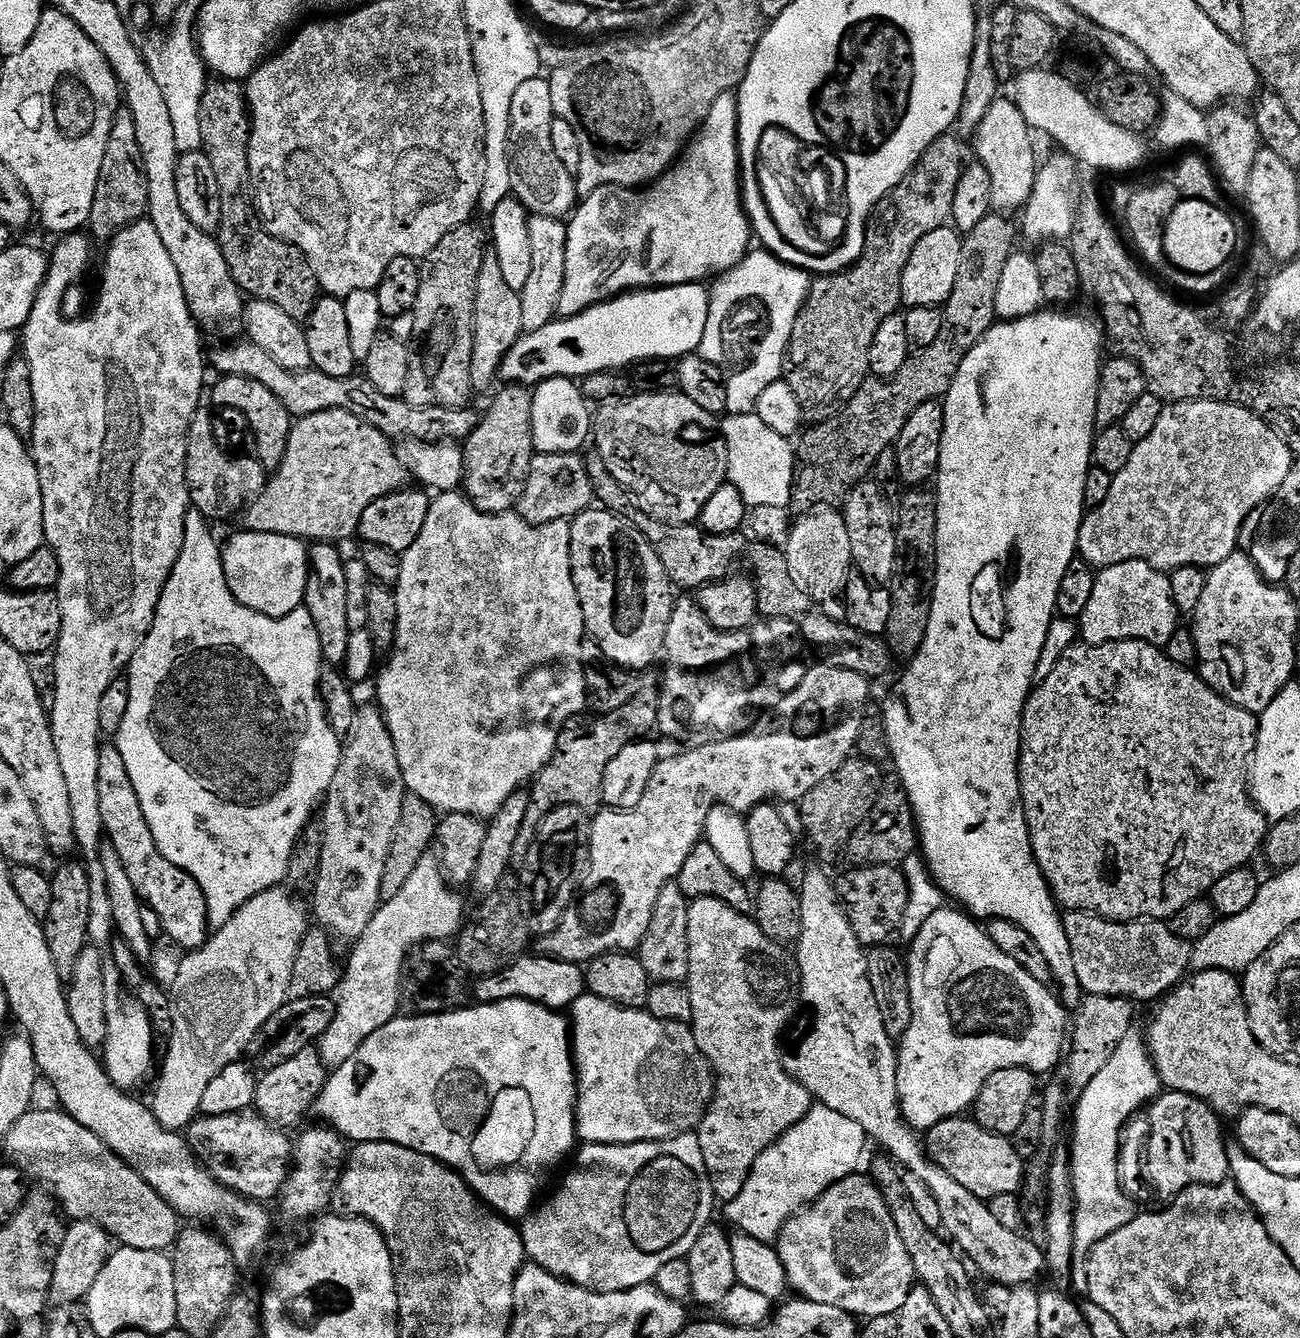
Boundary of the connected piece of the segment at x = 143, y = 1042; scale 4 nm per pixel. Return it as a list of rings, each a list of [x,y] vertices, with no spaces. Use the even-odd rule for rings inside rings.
[[[105,967],[106,974],[106,1038],[102,1045],[102,1063],[104,1071],[118,1087],[136,1090],[148,1076],[152,1068],[152,1031],[154,1025],[151,1016],[141,1006],[135,995],[129,994],[114,967]]]

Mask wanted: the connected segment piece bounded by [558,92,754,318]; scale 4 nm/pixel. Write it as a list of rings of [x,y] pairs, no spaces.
[[[732,92],[722,94],[714,106],[710,106],[710,114],[706,114],[704,123],[697,130],[695,136],[688,142],[688,147],[684,149],[679,160],[655,181],[651,186],[641,188],[620,188],[616,184],[607,184],[594,194],[583,197],[579,201],[578,207],[573,211],[570,219],[567,221],[568,237],[566,238],[566,280],[562,282],[562,298],[558,309],[561,317],[577,316],[586,310],[590,310],[596,304],[601,304],[607,300],[612,300],[615,296],[626,292],[634,292],[646,288],[669,288],[679,284],[698,284],[711,281],[720,276],[723,272],[729,272],[738,262],[743,260],[750,251],[750,245],[753,243],[754,233],[752,225],[748,219],[747,212],[744,211],[744,197],[742,195],[742,153],[740,143],[736,137],[736,97]]]

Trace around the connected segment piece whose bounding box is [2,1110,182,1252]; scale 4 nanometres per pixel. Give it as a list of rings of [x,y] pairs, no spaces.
[[[33,1110],[22,1114],[14,1126],[10,1126],[10,1134],[2,1141],[2,1148],[9,1156],[11,1163],[24,1173],[29,1181],[37,1180],[37,1185],[43,1186],[55,1196],[63,1215],[69,1221],[93,1220],[101,1224],[113,1241],[118,1241],[123,1247],[133,1247],[134,1250],[152,1250],[164,1252],[176,1243],[182,1227],[181,1217],[170,1207],[138,1173],[119,1156],[116,1156],[102,1141],[86,1126],[63,1110],[56,1112],[39,1112]]]

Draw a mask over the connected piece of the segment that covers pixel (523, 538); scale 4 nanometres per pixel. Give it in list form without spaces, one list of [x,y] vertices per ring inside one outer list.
[[[459,491],[439,493],[432,500],[426,514],[422,534],[418,534],[414,546],[400,557],[400,573],[394,586],[398,602],[398,626],[396,642],[387,653],[388,661],[379,669],[376,680],[375,703],[384,716],[394,742],[394,754],[398,754],[398,766],[402,766],[404,787],[411,795],[422,798],[437,813],[470,814],[490,818],[510,798],[521,791],[548,765],[556,749],[560,732],[567,720],[585,711],[588,691],[584,681],[584,662],[580,655],[586,639],[584,615],[578,602],[578,590],[574,586],[574,574],[570,566],[571,523],[566,520],[534,525],[526,522],[515,511],[479,512]]]

